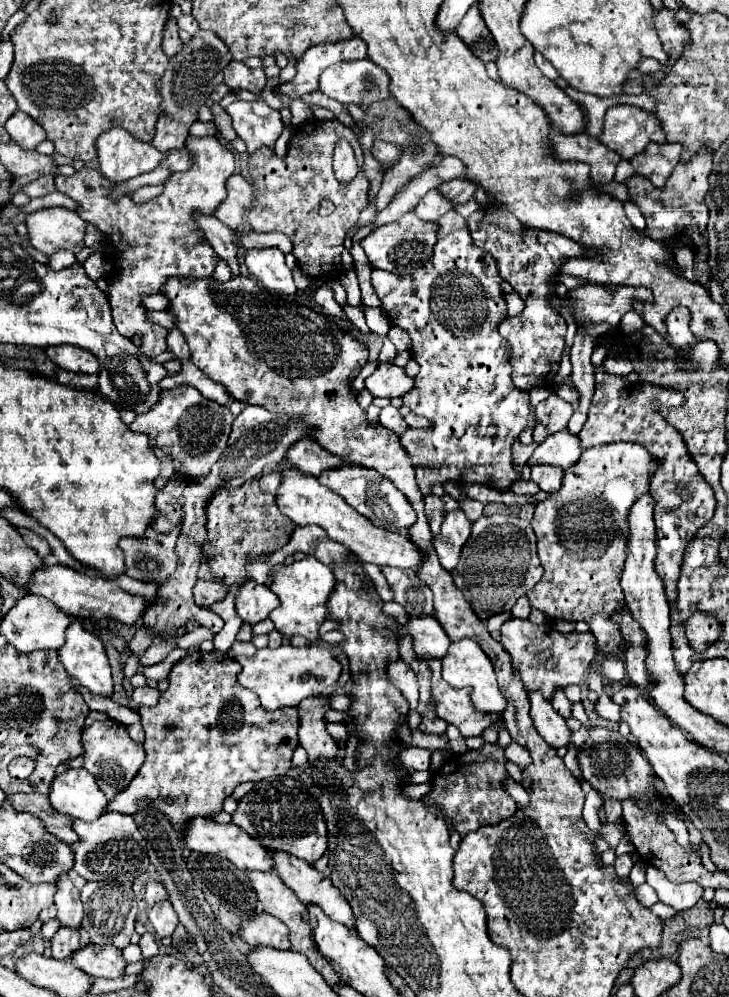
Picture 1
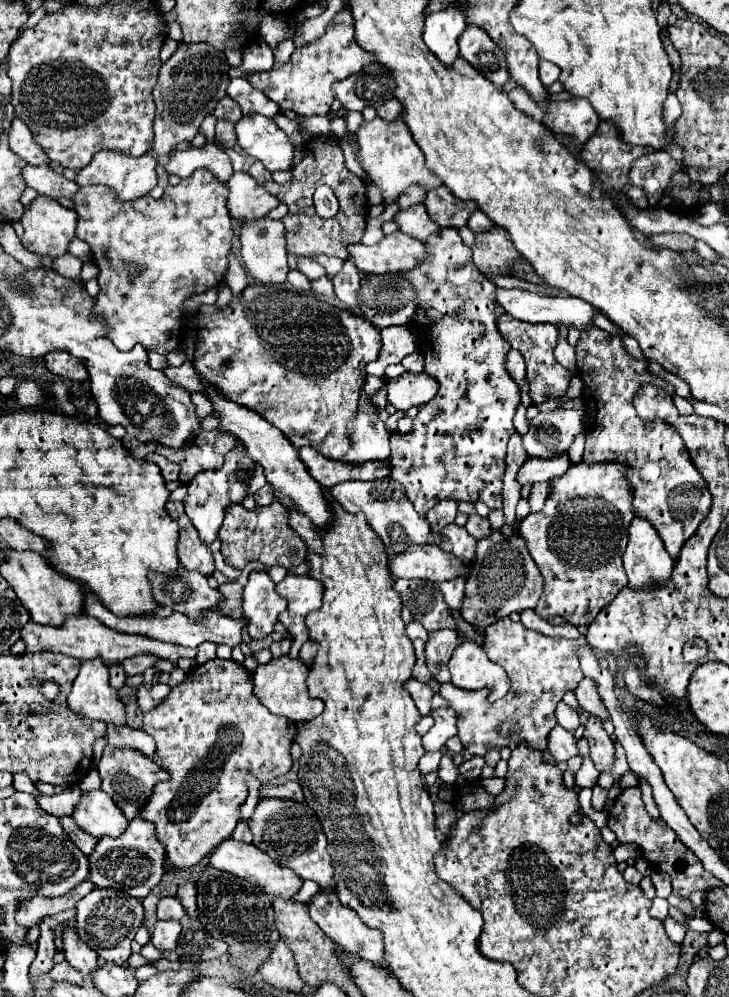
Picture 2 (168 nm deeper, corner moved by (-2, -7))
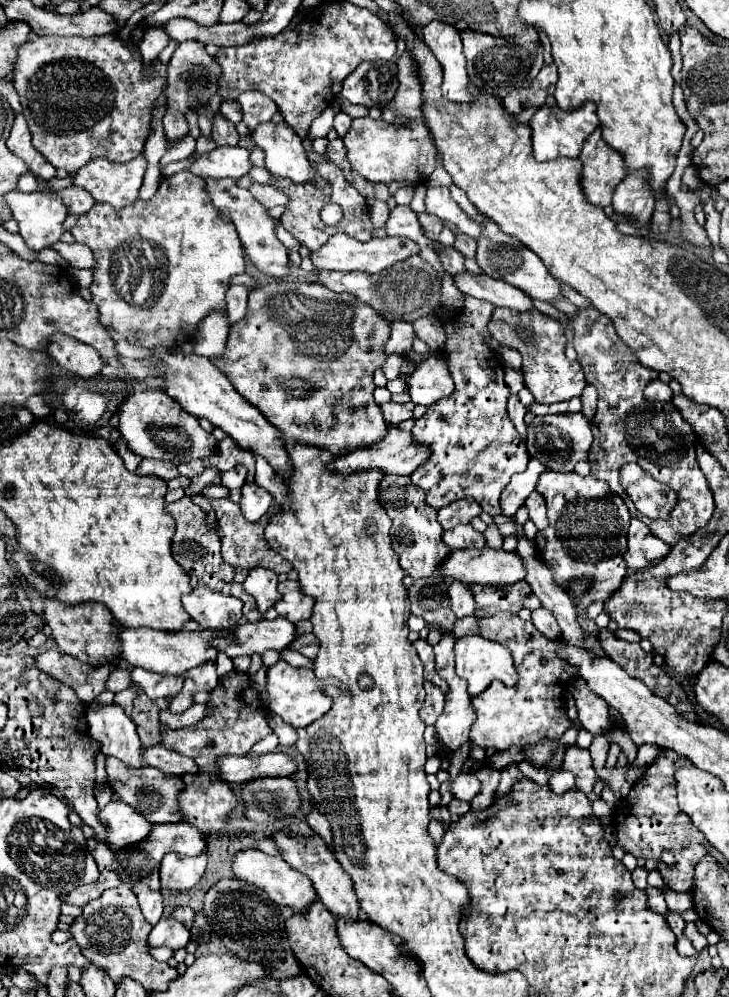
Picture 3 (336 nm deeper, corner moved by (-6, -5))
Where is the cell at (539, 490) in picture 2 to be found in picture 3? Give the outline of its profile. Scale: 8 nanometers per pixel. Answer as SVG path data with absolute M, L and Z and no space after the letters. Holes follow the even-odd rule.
M533 491L531 497L525 501L525 505L527 505L527 509L529 509L529 519L535 523L535 527L537 527L539 531L545 529L545 527L549 525L549 521L547 521L547 511L545 511L545 501L543 501L543 497L541 497L537 491Z

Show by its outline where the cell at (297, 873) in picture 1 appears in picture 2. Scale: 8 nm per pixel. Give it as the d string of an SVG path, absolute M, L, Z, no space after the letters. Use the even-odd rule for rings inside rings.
M319 891L317 895L313 895L313 899L309 901L309 915L345 951L357 953L359 957L369 959L369 961L373 961L379 967L383 965L383 939L381 939L381 933L377 929L369 929L359 919L359 915L355 911L351 911L347 905L339 903L337 893L333 893L333 891Z

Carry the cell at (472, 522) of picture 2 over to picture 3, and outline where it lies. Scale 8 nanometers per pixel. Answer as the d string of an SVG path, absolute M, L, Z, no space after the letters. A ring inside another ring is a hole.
M491 525L491 527L487 527L487 531L483 533L485 535L485 539L487 539L487 545L489 547L501 547L501 543L503 543L503 537L501 537L501 533L499 533L499 529L497 529L497 525Z

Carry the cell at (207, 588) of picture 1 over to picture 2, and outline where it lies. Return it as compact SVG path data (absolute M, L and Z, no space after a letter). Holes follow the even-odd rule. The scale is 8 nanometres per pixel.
M237 581L219 585L217 591L223 595L223 603L219 603L219 613L239 619L241 617L241 593L243 587Z

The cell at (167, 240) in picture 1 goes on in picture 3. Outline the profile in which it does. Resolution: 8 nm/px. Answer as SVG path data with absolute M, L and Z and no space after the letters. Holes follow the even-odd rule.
M189 171L165 177L149 201L137 199L119 211L111 205L95 203L89 213L79 217L71 235L93 251L95 267L89 289L99 309L101 325L117 329L129 341L133 341L131 331L141 331L143 343L165 343L171 347L185 343L211 311L225 309L229 281L245 269L245 255L235 227L215 213L211 197L205 191L205 181Z

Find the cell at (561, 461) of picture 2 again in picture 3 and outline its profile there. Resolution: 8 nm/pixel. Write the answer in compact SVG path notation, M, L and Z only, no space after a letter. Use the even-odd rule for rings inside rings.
M531 459L523 473L515 473L515 477L511 477L507 489L503 489L503 497L499 499L503 515L513 517L517 513L517 509L525 503L525 499L535 491L535 485L543 471L545 471L543 463Z

